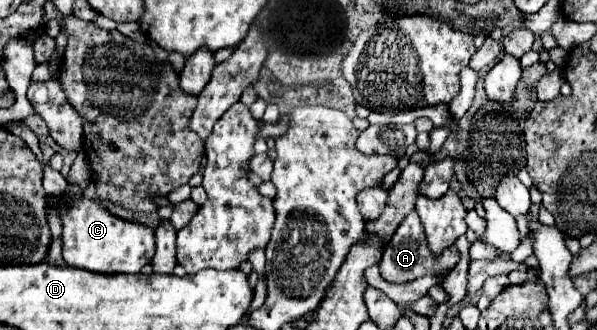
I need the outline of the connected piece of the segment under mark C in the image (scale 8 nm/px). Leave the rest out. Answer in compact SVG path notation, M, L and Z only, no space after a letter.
M55 196L53 210L57 210L61 218L61 240L63 240L63 260L67 266L105 272L105 274L137 274L143 270L143 266L151 264L155 256L155 230L141 224L141 222L129 222L123 218L113 216L101 202L79 196Z

